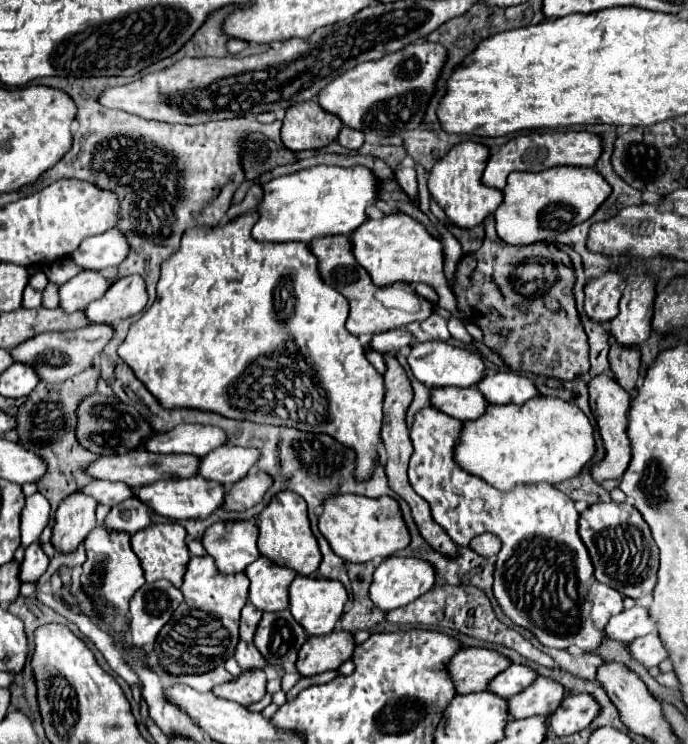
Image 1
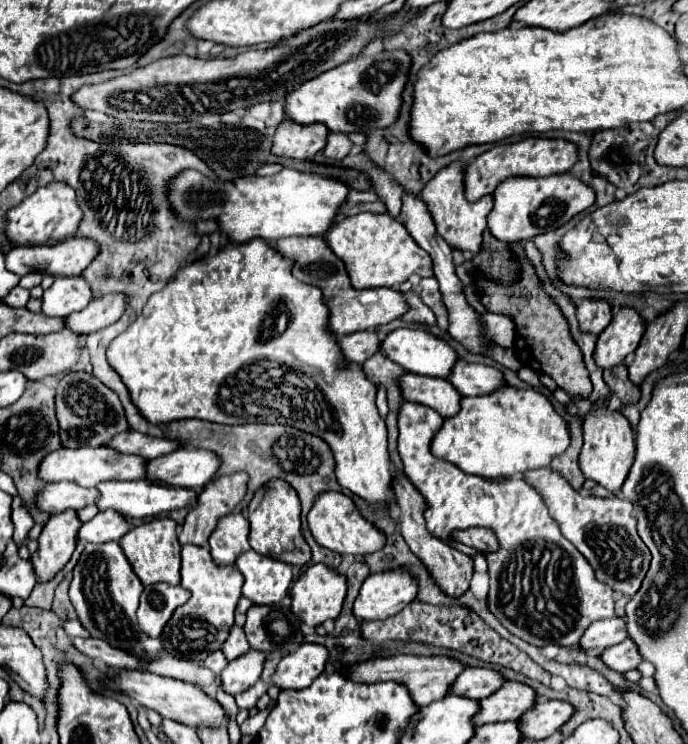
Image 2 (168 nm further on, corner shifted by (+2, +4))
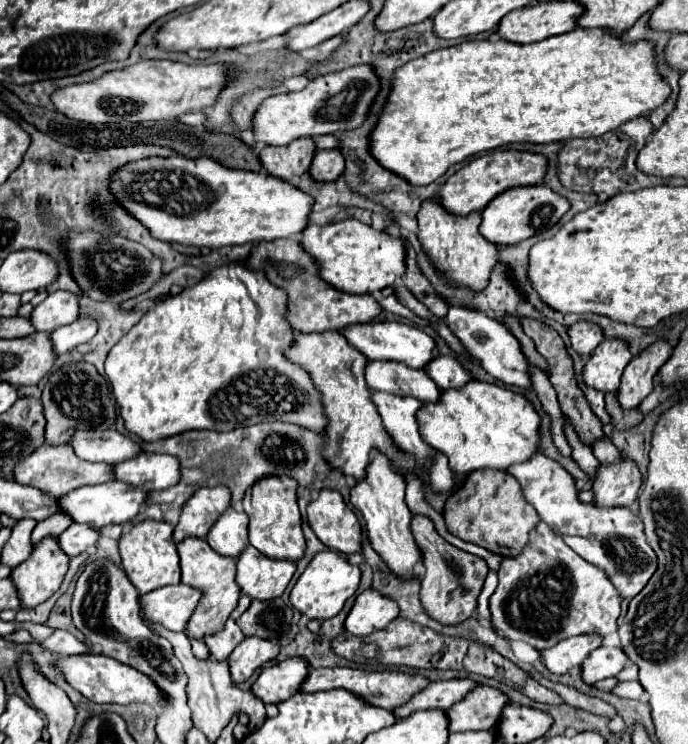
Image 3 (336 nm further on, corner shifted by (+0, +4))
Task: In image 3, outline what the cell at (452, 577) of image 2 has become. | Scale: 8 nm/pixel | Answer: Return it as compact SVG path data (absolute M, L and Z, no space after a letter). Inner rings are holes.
M413 515L411 533L413 533L415 541L419 543L423 565L425 565L425 575L421 577L421 603L425 607L425 611L433 619L447 623L447 625L455 625L455 623L469 619L473 609L477 607L477 597L481 593L485 575L489 571L485 559L471 555L467 551L461 551L455 545L447 543L435 531L433 521L427 515ZM447 561L451 561L451 565L459 565L459 573L461 573L459 577L455 577L455 573L451 573L451 565L447 565Z

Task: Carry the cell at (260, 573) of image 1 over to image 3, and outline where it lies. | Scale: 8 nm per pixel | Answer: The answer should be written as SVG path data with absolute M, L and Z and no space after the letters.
M247 545L237 559L237 585L245 595L259 601L281 597L293 573L293 561L273 561L261 555L253 545Z

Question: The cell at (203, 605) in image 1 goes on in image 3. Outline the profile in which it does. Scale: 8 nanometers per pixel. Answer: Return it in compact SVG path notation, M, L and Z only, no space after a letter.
M189 537L177 543L177 551L181 557L181 583L191 585L203 593L199 605L195 607L195 615L191 615L191 621L187 623L187 637L203 641L207 633L217 633L219 629L223 629L231 611L237 607L241 589L235 583L235 559L221 557L209 547L205 539L197 539L197 537Z

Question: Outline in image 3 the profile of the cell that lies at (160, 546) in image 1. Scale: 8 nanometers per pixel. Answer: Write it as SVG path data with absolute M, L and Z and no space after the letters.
M145 519L129 533L123 533L119 539L119 553L121 553L121 565L131 579L131 583L139 589L141 595L165 587L165 585L177 585L181 579L179 571L179 555L175 549L173 541L173 527L165 521L155 521L155 519Z

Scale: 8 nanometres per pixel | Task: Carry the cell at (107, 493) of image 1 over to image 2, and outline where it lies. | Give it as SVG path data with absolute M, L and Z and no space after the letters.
M69 481L61 483L49 483L45 485L37 497L35 497L35 507L39 511L45 511L49 515L63 513L67 509L83 509L85 505L93 505L97 499L97 489L81 489L79 485L73 485Z

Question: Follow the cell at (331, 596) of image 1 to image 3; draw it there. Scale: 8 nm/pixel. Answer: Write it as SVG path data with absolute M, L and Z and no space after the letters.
M321 551L311 559L303 575L297 579L291 591L291 605L307 619L325 621L335 617L343 609L345 601L357 591L357 587L359 587L359 567L347 563L341 553Z

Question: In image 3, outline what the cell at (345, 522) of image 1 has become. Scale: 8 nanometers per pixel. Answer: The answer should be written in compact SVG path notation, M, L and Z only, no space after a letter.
M323 489L319 499L309 503L307 519L317 539L331 551L341 551L345 555L361 553L361 523L339 491Z

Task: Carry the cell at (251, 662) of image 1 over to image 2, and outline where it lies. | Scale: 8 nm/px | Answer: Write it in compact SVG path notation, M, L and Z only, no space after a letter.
M233 625L229 637L227 637L225 643L221 645L223 655L227 657L227 661L233 661L233 659L237 659L241 653L247 653L247 649L249 649L249 643L247 643L247 639L245 639L243 629L241 629L239 625Z

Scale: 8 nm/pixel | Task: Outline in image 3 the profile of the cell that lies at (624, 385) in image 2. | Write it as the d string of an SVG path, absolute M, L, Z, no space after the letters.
M607 393L605 401L607 401L607 411L613 417L617 429L629 429L643 419L643 413L637 407L635 409L623 409L621 407L617 403L617 393Z

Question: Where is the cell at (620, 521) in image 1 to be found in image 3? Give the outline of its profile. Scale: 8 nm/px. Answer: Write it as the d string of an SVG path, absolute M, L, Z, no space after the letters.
M535 453L529 461L513 465L509 473L521 483L523 497L535 507L541 521L559 533L577 555L601 567L621 597L631 599L647 585L657 569L657 557L647 545L641 519L629 507L603 509L595 503L579 501L575 479L543 453Z

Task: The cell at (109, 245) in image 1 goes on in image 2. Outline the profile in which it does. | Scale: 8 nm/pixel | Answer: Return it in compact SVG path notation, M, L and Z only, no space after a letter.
M69 239L57 245L19 245L13 247L5 257L5 267L23 277L29 271L37 271L41 275L53 275L53 277L77 277L97 255L97 247L93 241L81 241L81 239Z

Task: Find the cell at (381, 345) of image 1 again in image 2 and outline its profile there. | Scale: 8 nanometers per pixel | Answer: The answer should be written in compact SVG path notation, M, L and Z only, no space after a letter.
M359 331L351 335L343 335L337 339L337 345L343 353L343 365L363 365L365 359L379 351L379 337L375 331Z

